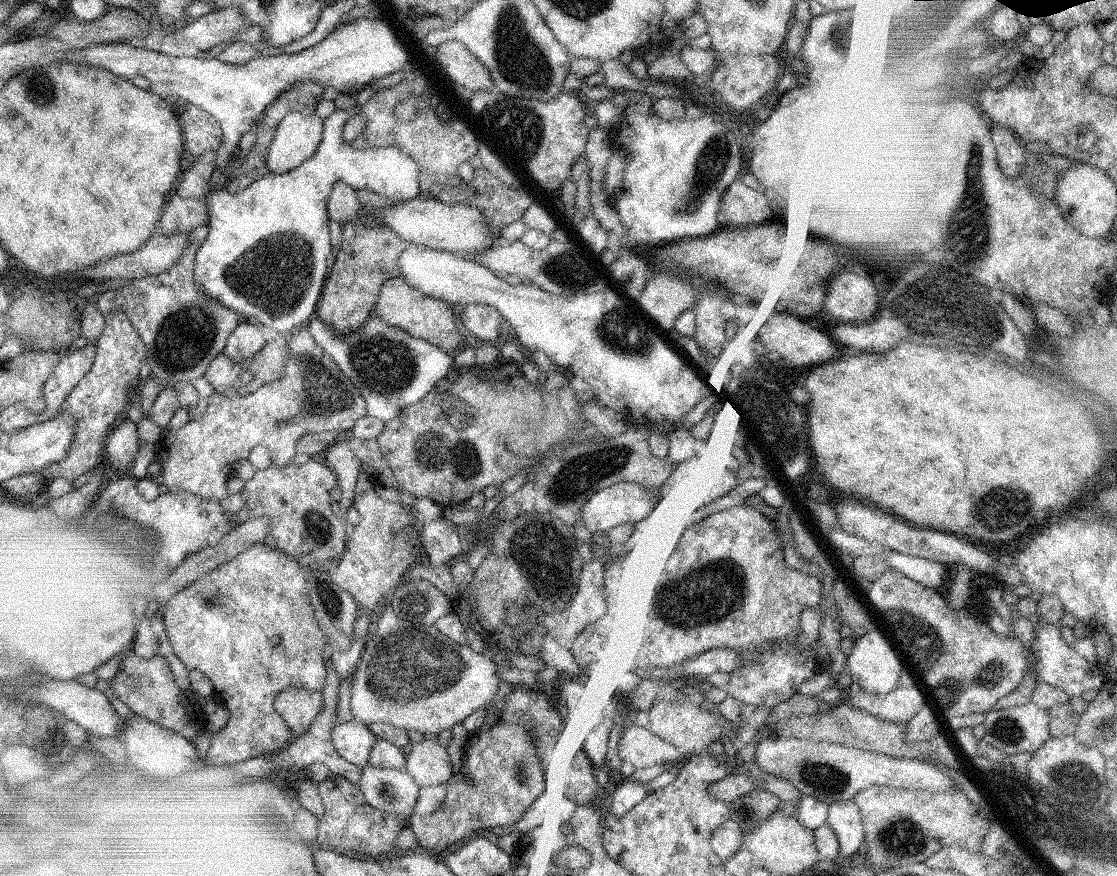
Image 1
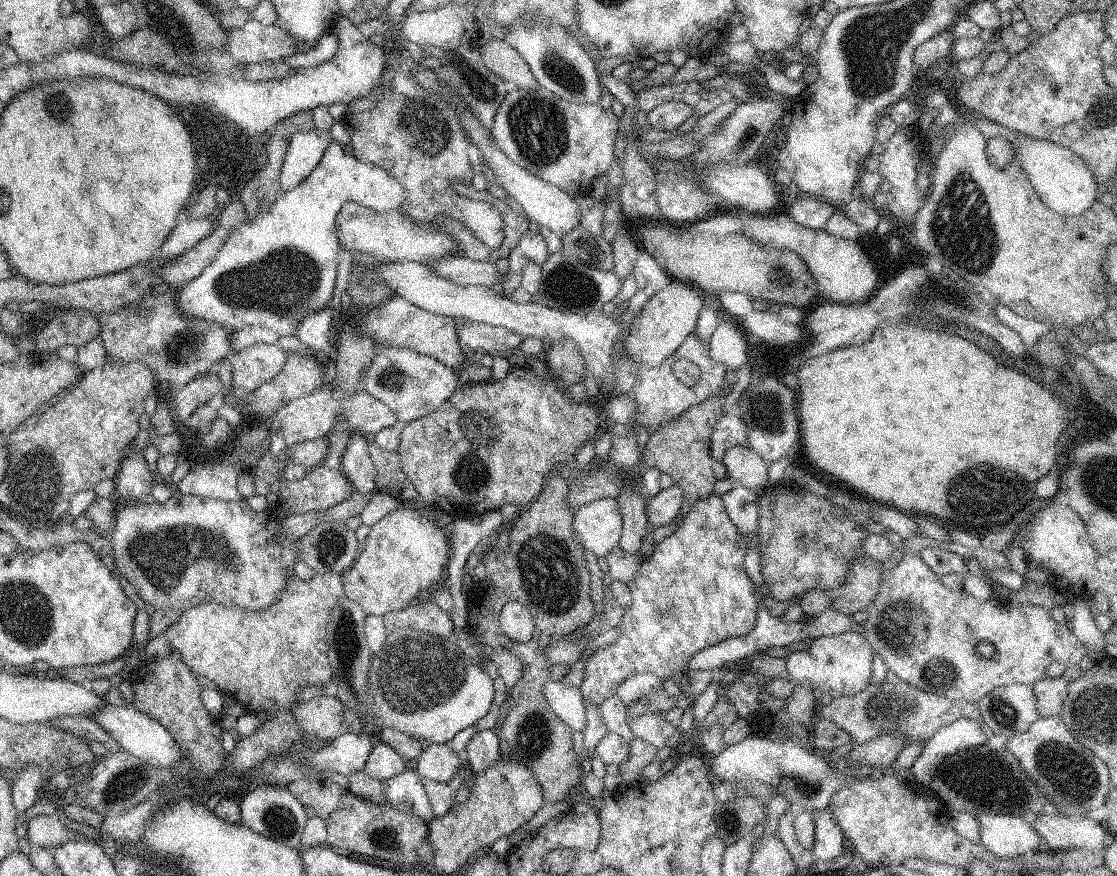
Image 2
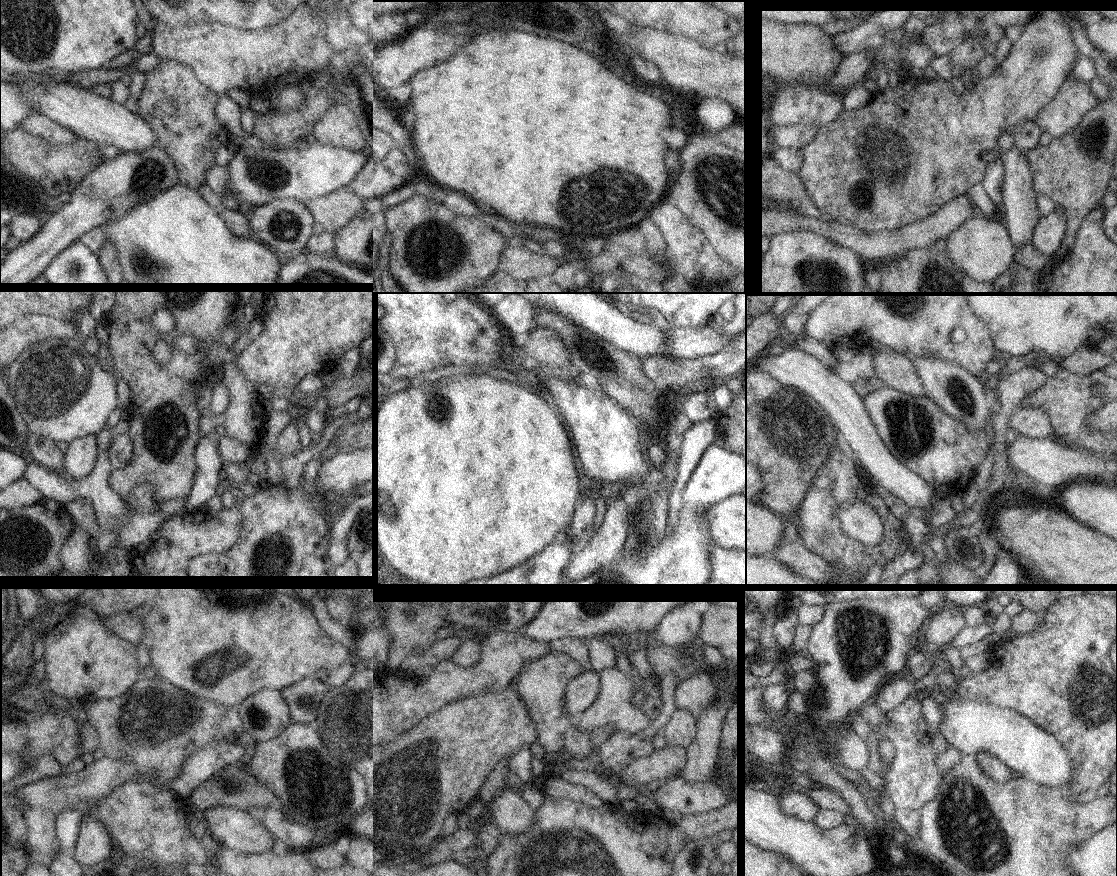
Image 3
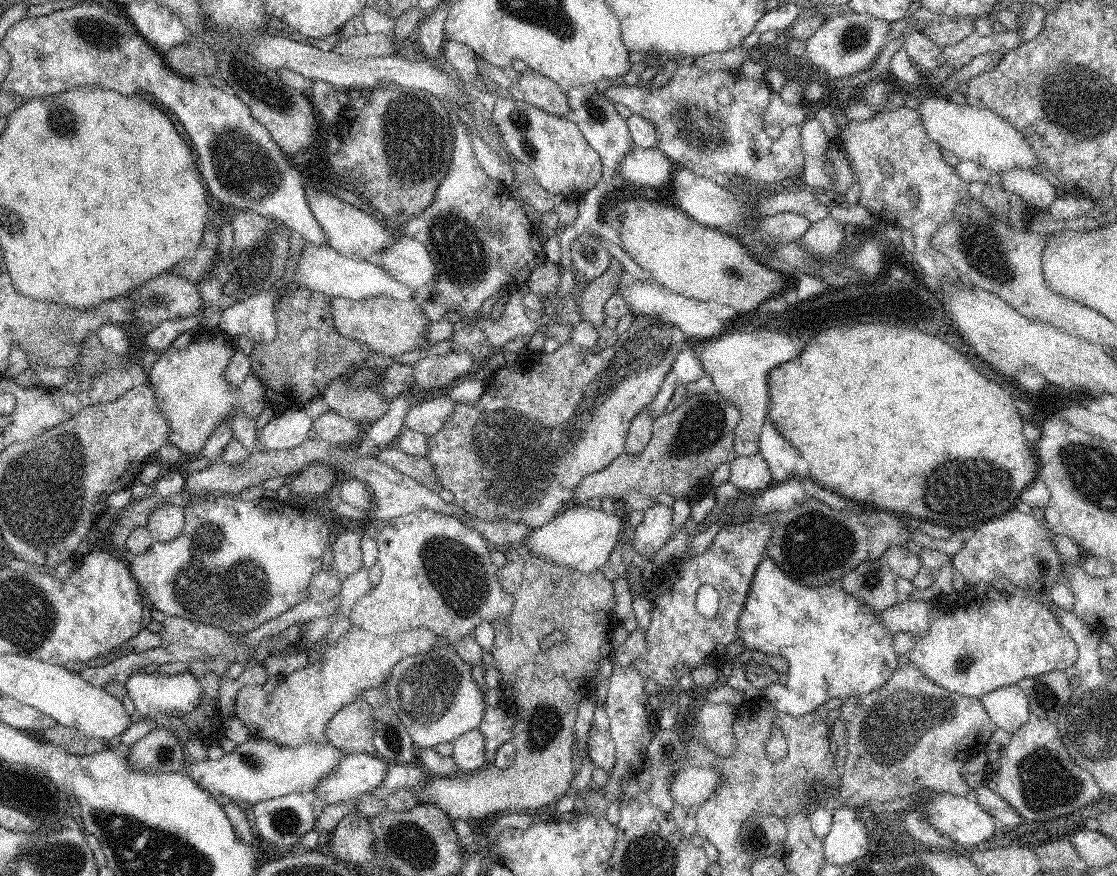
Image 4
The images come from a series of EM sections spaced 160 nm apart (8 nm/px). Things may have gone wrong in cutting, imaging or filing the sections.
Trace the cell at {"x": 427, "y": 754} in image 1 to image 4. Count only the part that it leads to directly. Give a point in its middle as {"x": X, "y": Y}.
{"x": 469, "y": 751}

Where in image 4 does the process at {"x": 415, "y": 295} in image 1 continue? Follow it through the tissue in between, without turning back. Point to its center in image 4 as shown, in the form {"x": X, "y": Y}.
{"x": 388, "y": 327}

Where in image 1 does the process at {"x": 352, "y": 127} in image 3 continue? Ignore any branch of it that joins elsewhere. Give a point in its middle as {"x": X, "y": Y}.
{"x": 299, "y": 707}

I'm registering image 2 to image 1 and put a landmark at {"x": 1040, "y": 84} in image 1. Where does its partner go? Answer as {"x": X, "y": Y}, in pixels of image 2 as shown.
{"x": 1028, "y": 73}

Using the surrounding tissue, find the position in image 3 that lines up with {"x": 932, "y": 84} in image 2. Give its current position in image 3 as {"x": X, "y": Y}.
{"x": 931, "y": 674}

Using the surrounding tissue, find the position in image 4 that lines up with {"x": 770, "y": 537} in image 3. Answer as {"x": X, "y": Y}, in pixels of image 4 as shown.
{"x": 395, "y": 241}

